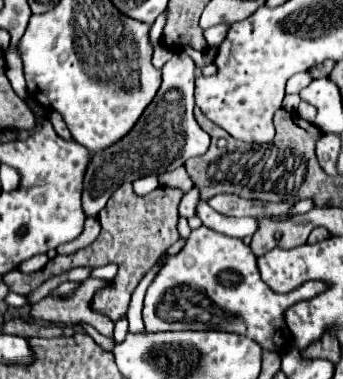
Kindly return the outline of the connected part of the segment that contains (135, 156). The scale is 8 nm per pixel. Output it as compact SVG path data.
M172 56L162 68L162 86L138 124L106 152L92 154L86 168L82 210L86 216L96 216L112 196L112 192L126 180L136 180L148 174L162 174L182 166L188 158L200 156L210 146L210 136L194 120L194 76L196 66L190 56Z

